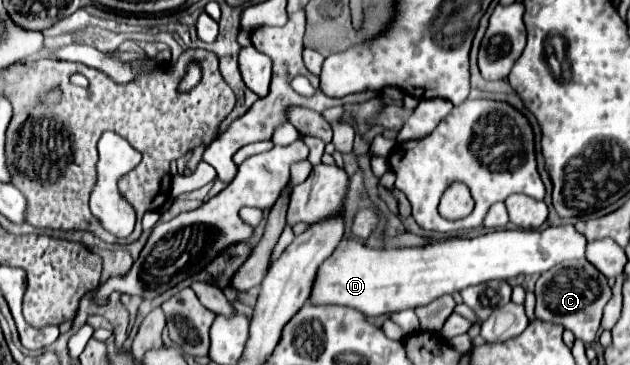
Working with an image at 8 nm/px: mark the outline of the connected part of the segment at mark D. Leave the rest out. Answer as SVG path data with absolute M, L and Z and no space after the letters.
M558 225L546 229L502 229L486 233L474 239L448 239L438 241L428 247L404 247L404 249L372 249L358 241L342 241L334 255L326 259L320 267L318 279L312 289L314 305L342 305L358 309L364 315L384 315L404 309L414 309L418 305L428 305L440 295L452 295L468 285L480 285L492 279L510 281L518 275L542 275L544 271L568 261L586 257L586 237L576 233L572 225Z

